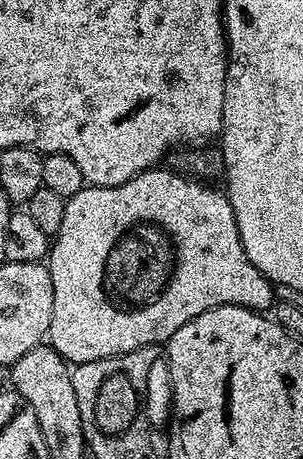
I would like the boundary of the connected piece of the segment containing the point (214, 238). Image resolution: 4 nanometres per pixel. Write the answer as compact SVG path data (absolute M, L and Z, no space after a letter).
M155 167L145 169L140 175L136 175L132 179L128 179L128 183L120 183L116 187L84 187L76 195L66 198L66 206L64 207L64 223L60 223L60 231L53 238L48 254L48 268L52 275L52 323L50 324L50 332L48 334L48 344L53 347L66 360L67 363L74 365L83 365L89 361L99 361L105 357L119 357L121 353L133 353L137 349L143 349L146 345L161 346L163 343L169 342L172 335L176 335L176 331L180 331L180 327L184 327L184 323L188 323L192 319L196 319L196 315L204 315L204 311L208 311L212 307L220 307L221 305L243 305L246 309L255 311L266 311L271 308L272 296L270 297L270 289L272 283L265 277L256 267L252 267L252 263L248 259L248 255L244 255L244 247L240 243L240 231L236 227L236 215L232 211L232 203L227 199L225 192L221 188L215 187L210 183L200 181L192 181L188 177L181 177L178 173L172 173L165 167Z

